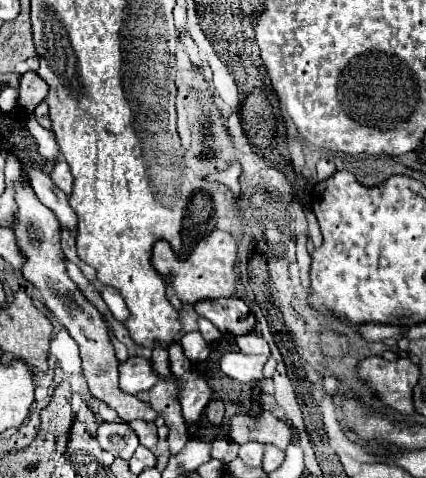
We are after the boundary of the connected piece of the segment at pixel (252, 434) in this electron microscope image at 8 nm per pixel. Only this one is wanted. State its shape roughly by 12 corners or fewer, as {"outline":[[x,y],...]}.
{"outline":[[272,412],[260,418],[234,416],[234,442],[274,444],[280,450],[292,430]]}

